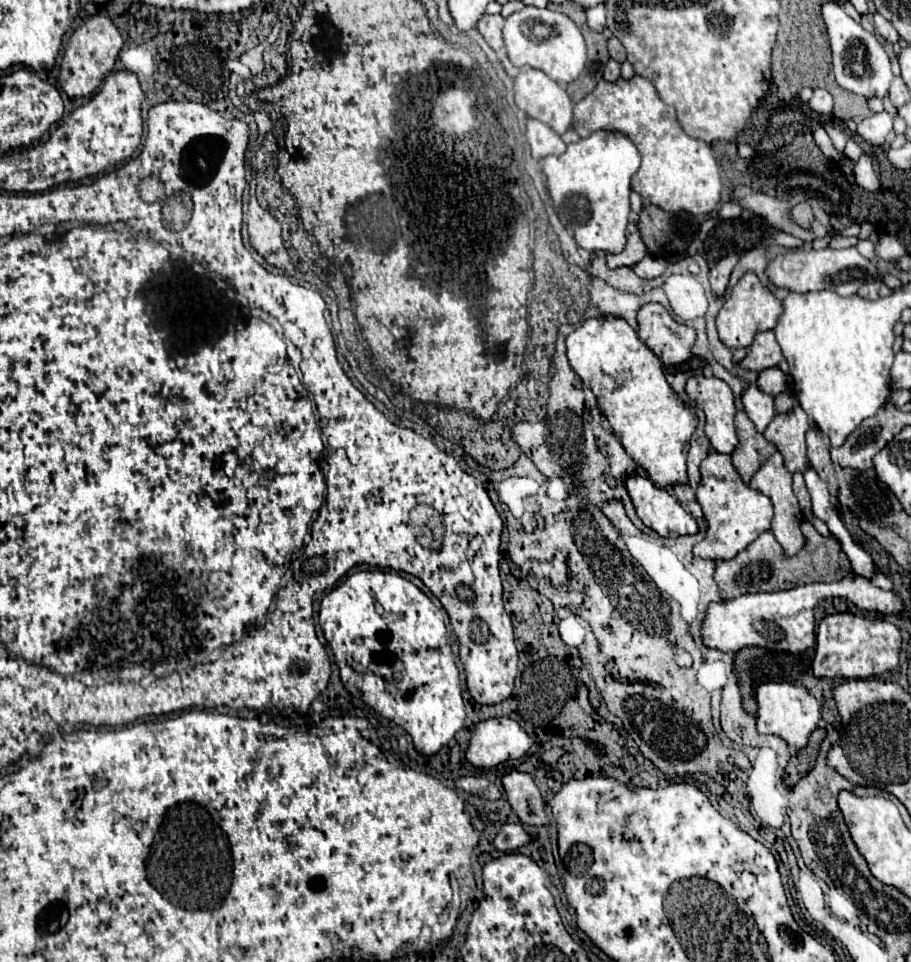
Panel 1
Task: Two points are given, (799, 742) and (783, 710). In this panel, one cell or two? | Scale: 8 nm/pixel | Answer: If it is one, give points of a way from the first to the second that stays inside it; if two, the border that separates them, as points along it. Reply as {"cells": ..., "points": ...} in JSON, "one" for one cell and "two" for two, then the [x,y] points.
{"cells":"one","points":[[785,726]]}

